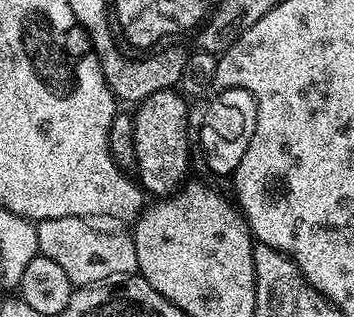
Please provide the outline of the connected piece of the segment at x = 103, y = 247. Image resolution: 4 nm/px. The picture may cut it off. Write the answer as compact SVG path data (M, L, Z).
M79 217L40 220L37 223L38 252L56 261L77 287L103 283L114 277L132 276L137 271L137 254L132 238L128 234L108 235L105 231L96 231L91 224L89 219Z

